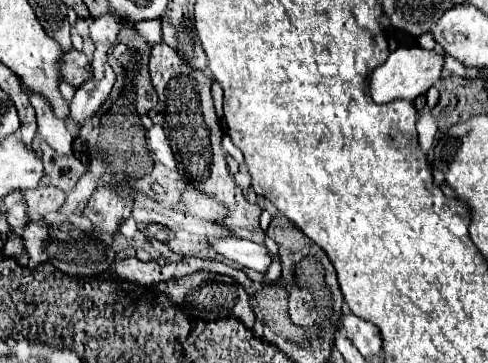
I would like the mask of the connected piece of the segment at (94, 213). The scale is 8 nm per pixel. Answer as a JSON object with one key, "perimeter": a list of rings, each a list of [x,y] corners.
{"perimeter":[[[112,185],[112,189],[98,187],[94,191],[94,195],[90,197],[90,201],[84,209],[84,217],[88,217],[92,221],[94,231],[114,235],[118,231],[118,227],[130,217],[132,201],[120,199],[116,191],[122,191],[122,187],[118,187],[118,185]]]}

